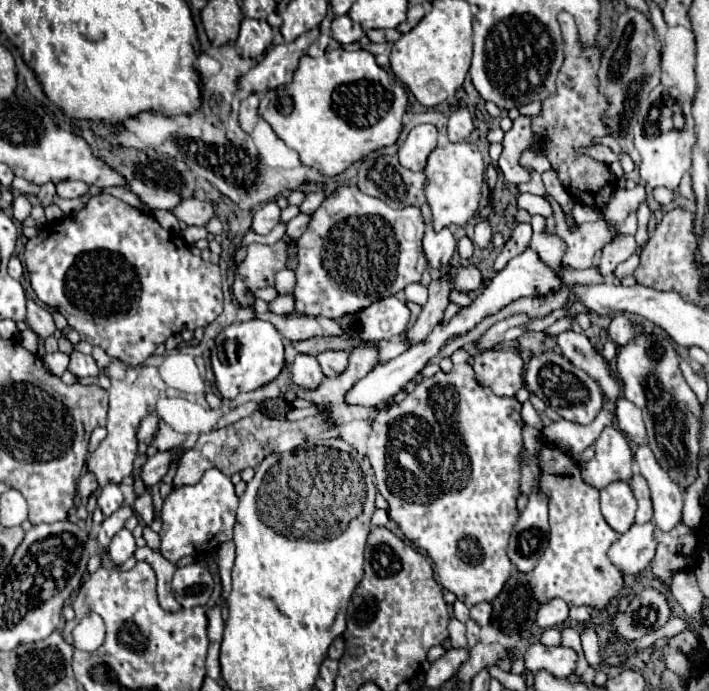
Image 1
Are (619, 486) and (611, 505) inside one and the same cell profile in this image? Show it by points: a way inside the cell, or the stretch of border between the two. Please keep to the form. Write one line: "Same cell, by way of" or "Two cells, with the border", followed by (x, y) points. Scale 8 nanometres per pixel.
Same cell, by way of (620, 497)

